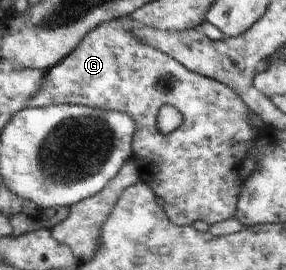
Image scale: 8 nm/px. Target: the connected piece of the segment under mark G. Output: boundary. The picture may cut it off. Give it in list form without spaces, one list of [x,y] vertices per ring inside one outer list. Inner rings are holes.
[[[119,18],[90,30],[69,57],[58,65],[44,69],[42,85],[39,85],[38,93],[26,102],[26,107],[67,103],[117,111],[134,119],[137,130],[133,138],[133,158],[141,172],[140,180],[147,183],[159,198],[163,198],[164,209],[172,223],[189,226],[195,220],[203,220],[209,225],[217,225],[236,216],[242,184],[245,182],[239,179],[239,171],[260,129],[252,127],[248,106],[231,87],[190,71],[171,55],[140,41]],[[165,104],[175,106],[183,115],[182,124],[166,135],[157,129],[156,117],[159,108]]]

